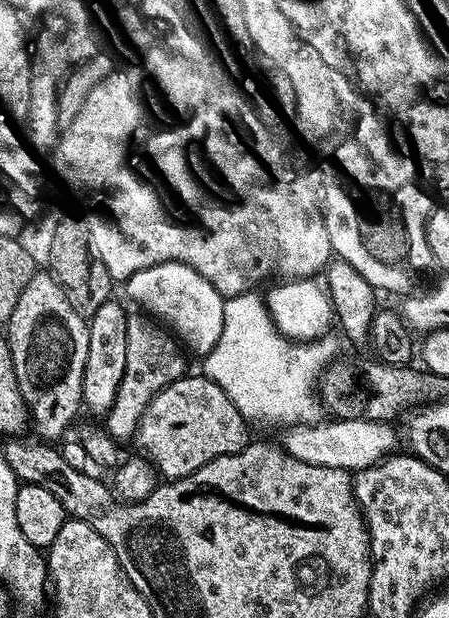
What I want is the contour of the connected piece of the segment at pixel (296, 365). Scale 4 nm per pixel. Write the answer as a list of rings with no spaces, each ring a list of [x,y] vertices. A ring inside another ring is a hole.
[[[258,293],[238,294],[223,304],[223,327],[217,344],[202,359],[202,373],[212,378],[233,400],[233,404],[248,420],[260,418],[263,422],[280,422],[280,427],[290,428],[300,424],[315,424],[321,418],[321,403],[313,393],[324,366],[336,357],[335,342],[331,336],[314,340],[284,338],[271,320],[262,297]]]

